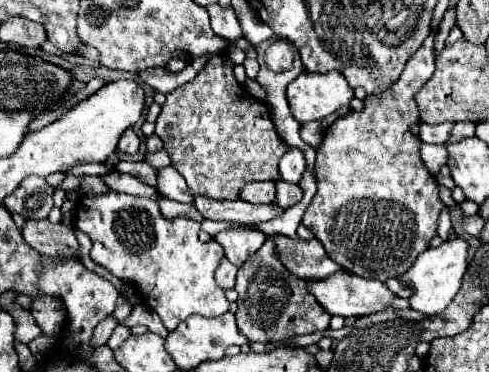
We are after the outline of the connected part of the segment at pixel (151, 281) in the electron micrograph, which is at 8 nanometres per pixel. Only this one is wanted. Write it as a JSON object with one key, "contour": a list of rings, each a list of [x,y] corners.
{"contour":[[[108,192],[102,196],[84,196],[76,204],[74,210],[74,226],[78,226],[82,232],[86,232],[92,238],[92,252],[90,258],[104,266],[108,272],[112,272],[116,278],[128,282],[140,300],[152,308],[164,322],[168,330],[174,330],[180,322],[190,318],[192,314],[200,314],[206,318],[216,318],[228,312],[230,302],[224,296],[224,290],[220,290],[214,282],[214,272],[224,258],[224,250],[218,242],[200,242],[198,232],[200,224],[190,218],[164,218],[158,204],[154,200]]]}

